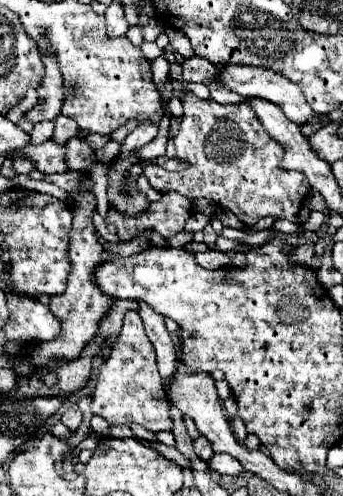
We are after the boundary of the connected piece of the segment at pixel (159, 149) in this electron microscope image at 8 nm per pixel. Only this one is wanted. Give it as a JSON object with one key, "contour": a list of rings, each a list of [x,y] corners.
{"contour":[[[162,117],[162,123],[160,123],[160,130],[158,135],[156,135],[156,139],[154,139],[152,143],[148,143],[148,145],[135,151],[135,155],[139,157],[142,162],[154,161],[154,159],[166,155],[166,143],[168,143],[169,140],[169,126],[170,119],[168,119],[168,117]]]}

